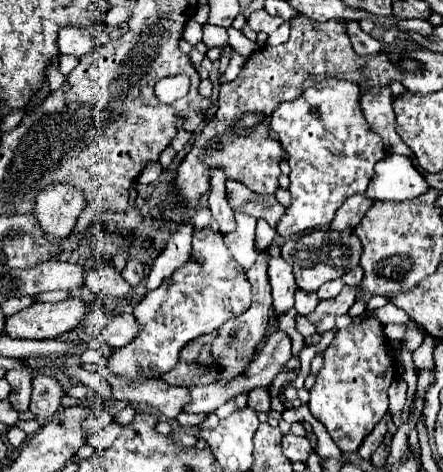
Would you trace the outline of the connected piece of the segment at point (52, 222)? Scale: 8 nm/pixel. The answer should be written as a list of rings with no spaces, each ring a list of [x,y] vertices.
[[[56,186],[44,188],[38,194],[32,214],[40,222],[46,240],[58,248],[60,240],[64,240],[72,232],[82,210],[84,198],[74,186]]]

